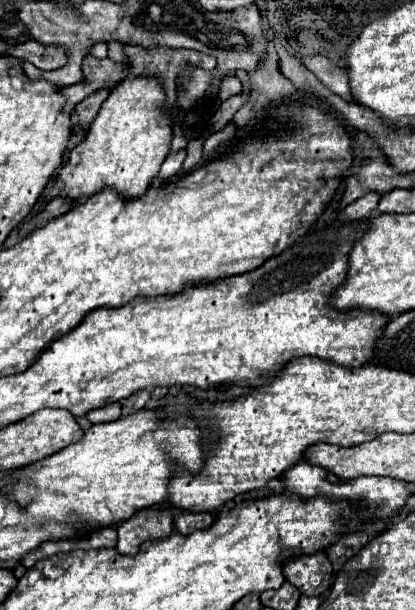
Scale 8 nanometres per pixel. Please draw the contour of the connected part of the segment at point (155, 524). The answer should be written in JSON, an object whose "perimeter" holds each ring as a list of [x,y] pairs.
{"perimeter":[[[145,509],[137,511],[131,519],[117,527],[119,541],[117,551],[123,555],[135,555],[139,545],[147,539],[163,539],[173,531],[173,515],[169,509]]]}

